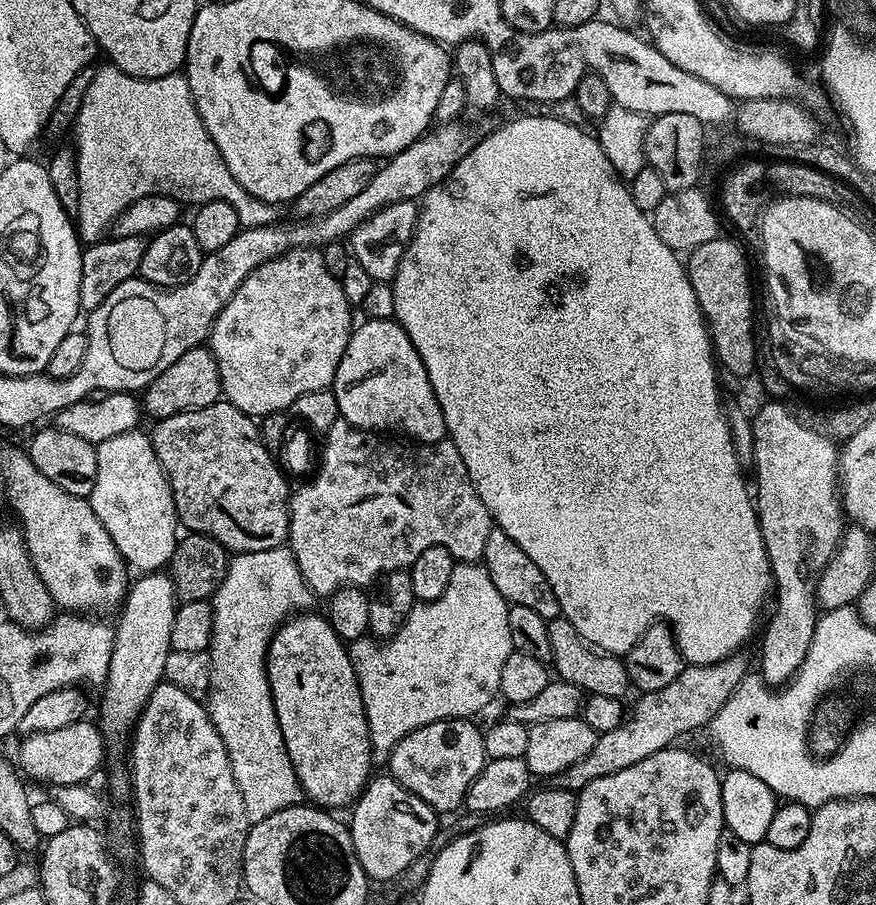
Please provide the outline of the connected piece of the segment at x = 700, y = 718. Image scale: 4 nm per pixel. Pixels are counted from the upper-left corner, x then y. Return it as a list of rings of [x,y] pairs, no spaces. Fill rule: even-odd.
[[[744,654],[727,656],[722,662],[713,664],[688,664],[674,678],[662,686],[662,690],[645,692],[636,705],[631,705],[630,715],[614,730],[606,730],[596,737],[594,750],[582,758],[582,762],[574,762],[558,777],[559,787],[568,788],[579,793],[594,778],[606,778],[606,774],[618,774],[618,770],[626,770],[626,766],[634,766],[634,762],[642,762],[642,758],[650,758],[650,754],[658,754],[658,750],[673,747],[679,736],[692,732],[695,728],[707,729],[708,723],[726,706],[726,698],[738,690],[738,682],[749,675],[748,660]]]

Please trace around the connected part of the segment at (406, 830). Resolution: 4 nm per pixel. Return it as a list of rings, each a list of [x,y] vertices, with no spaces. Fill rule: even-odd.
[[[373,775],[350,808],[354,854],[358,862],[362,862],[362,870],[372,882],[403,877],[411,864],[425,855],[428,847],[436,844],[438,831],[438,813],[426,806],[418,794],[410,794],[410,790],[393,780],[391,775],[383,775]]]

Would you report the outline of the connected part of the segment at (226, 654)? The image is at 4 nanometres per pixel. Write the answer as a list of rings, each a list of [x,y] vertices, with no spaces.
[[[281,546],[270,550],[233,555],[228,562],[226,578],[222,578],[218,590],[212,595],[210,601],[214,610],[214,630],[212,647],[207,651],[208,659],[212,662],[212,673],[206,707],[208,717],[214,722],[226,746],[230,766],[234,770],[234,782],[238,782],[242,802],[246,802],[246,814],[252,822],[270,818],[270,814],[278,814],[278,810],[286,810],[305,799],[296,777],[296,768],[290,762],[290,754],[284,745],[282,730],[278,726],[278,718],[270,694],[268,647],[277,628],[293,614],[300,614],[311,609],[308,607],[311,606],[312,600],[314,601],[314,593],[302,578],[302,570],[298,570],[298,562],[294,558],[292,549]]]

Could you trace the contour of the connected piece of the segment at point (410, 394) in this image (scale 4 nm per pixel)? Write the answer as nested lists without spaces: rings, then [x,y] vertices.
[[[371,318],[363,321],[365,324],[357,323],[352,330],[352,337],[348,340],[346,350],[342,354],[342,362],[338,362],[338,370],[336,376],[332,379],[330,385],[334,398],[338,398],[338,410],[340,411],[340,419],[350,422],[355,428],[362,428],[366,432],[374,432],[377,434],[396,434],[392,432],[401,432],[401,437],[407,438],[412,442],[422,444],[433,444],[439,440],[445,439],[448,434],[448,427],[444,421],[442,414],[442,406],[438,406],[438,398],[434,394],[434,386],[430,386],[430,378],[426,374],[426,366],[422,366],[422,358],[418,354],[418,350],[414,350],[414,342],[410,342],[410,338],[406,334],[406,330],[402,330],[402,326],[397,324],[395,319],[390,320],[373,320]]]

